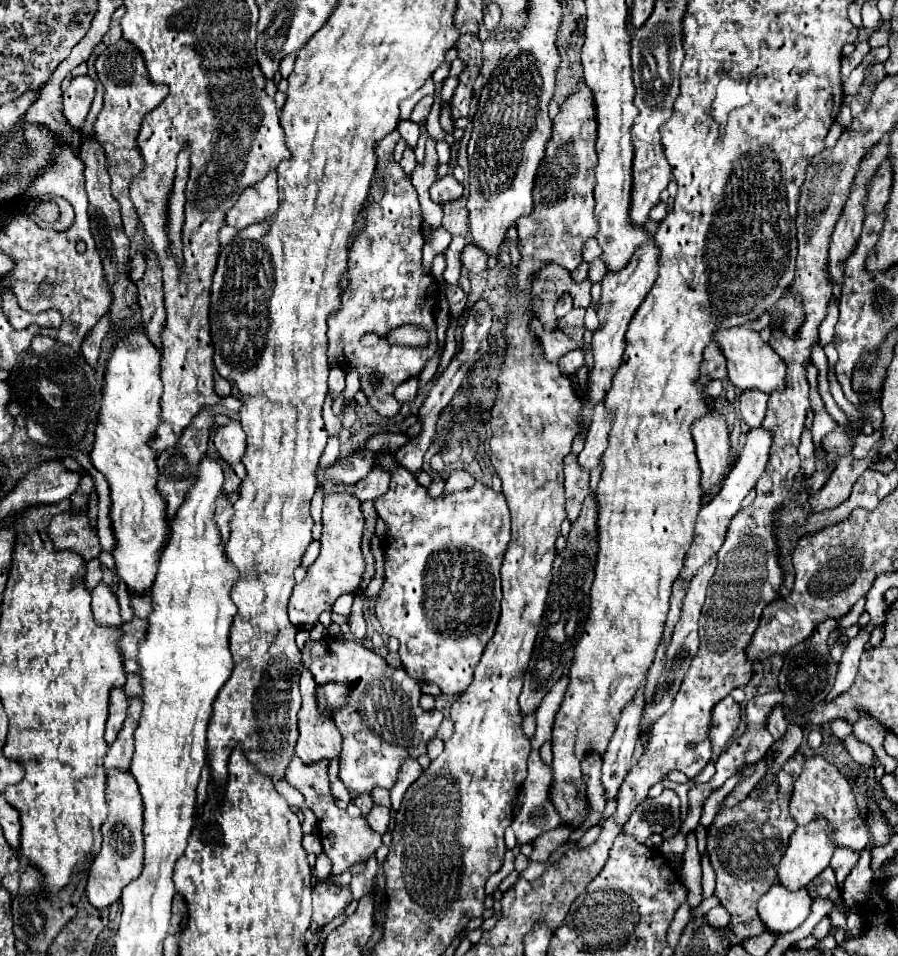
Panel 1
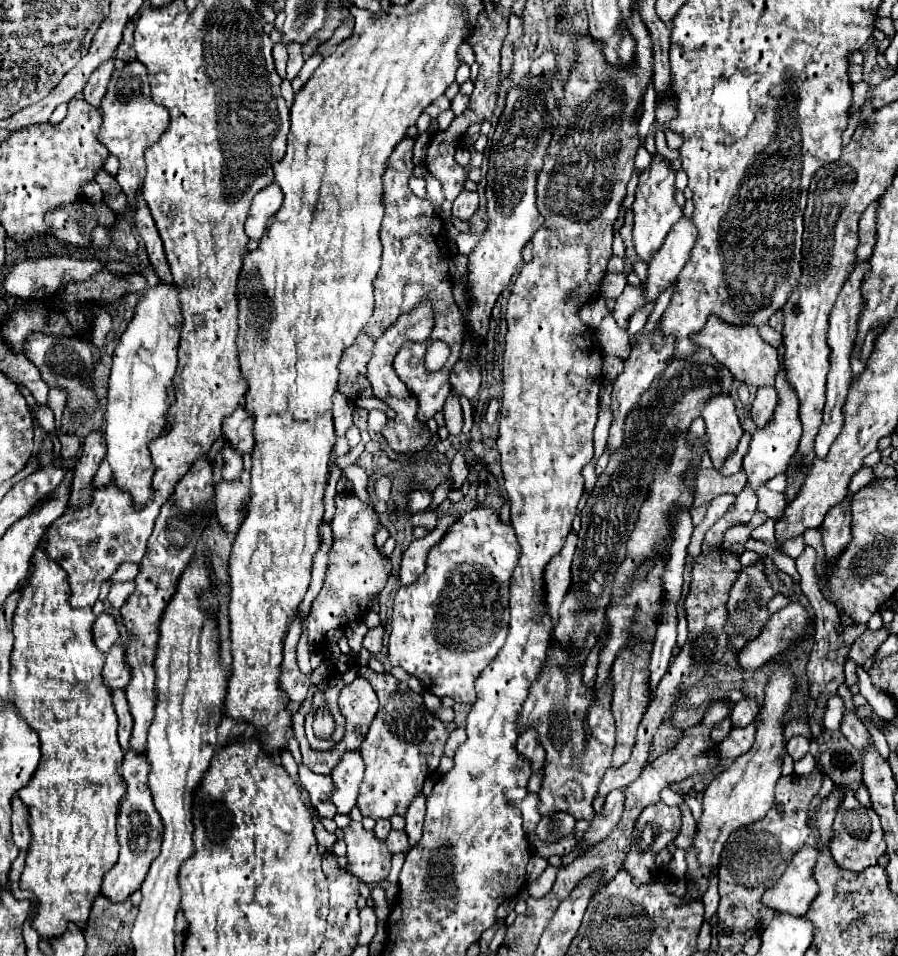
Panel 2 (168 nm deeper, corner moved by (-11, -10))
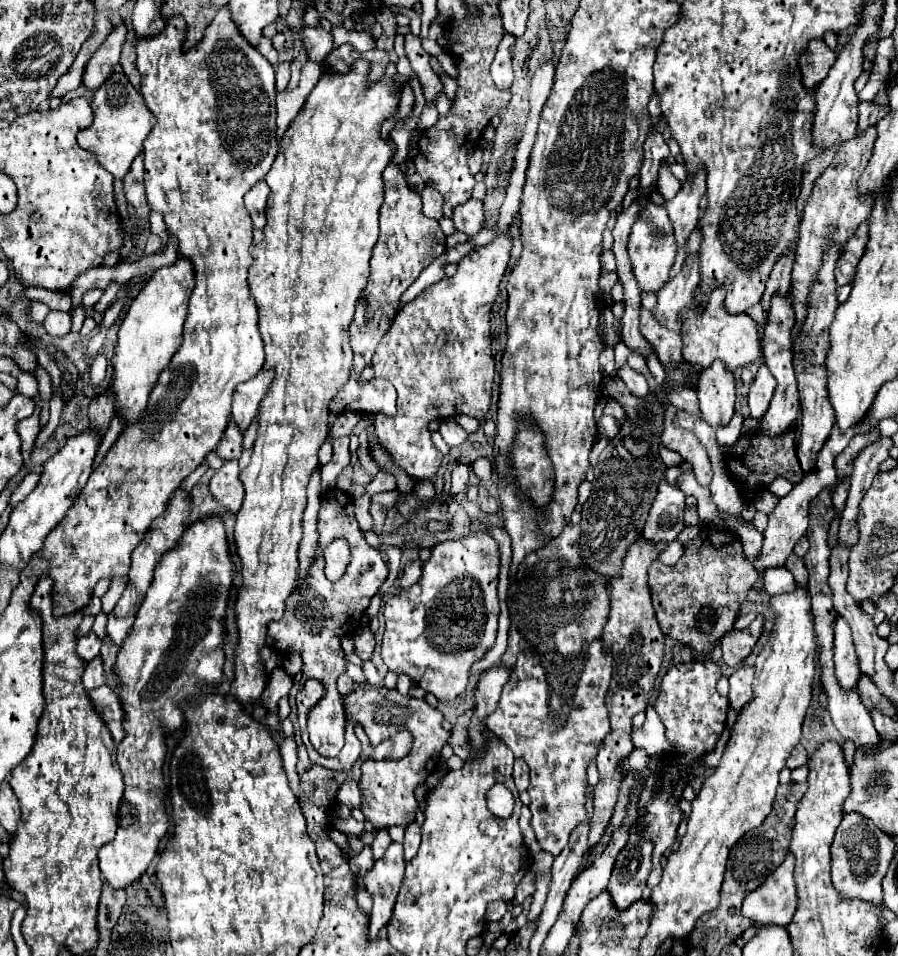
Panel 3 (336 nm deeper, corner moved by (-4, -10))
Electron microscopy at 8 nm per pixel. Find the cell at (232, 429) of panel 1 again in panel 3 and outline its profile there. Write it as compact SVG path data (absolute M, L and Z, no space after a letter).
M262 369L254 375L254 379L248 379L236 387L234 401L232 401L232 419L236 419L240 431L246 431L252 423L252 419L258 413L260 401L264 399L270 383L272 383L274 371Z

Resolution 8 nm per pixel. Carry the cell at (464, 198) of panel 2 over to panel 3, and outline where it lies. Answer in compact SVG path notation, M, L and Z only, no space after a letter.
M470 199L468 203L456 207L452 219L454 219L458 231L462 231L462 233L466 233L466 235L476 235L476 233L484 227L482 201Z

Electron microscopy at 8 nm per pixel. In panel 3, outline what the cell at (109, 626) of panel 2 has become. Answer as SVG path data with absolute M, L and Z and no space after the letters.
M90 631L88 635L84 635L84 637L78 639L78 643L76 643L76 653L78 653L80 659L92 661L94 657L100 655L100 645L102 645L102 641Z

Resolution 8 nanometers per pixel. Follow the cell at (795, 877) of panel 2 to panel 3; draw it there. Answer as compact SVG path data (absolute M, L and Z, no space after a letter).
M786 855L782 865L754 891L750 891L742 903L742 915L756 925L780 925L786 927L796 911L798 895L794 883L794 859Z

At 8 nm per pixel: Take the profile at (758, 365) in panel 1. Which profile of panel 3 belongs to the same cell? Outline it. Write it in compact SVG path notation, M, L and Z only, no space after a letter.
M700 287L694 291L694 299L688 307L680 309L680 335L682 335L682 357L690 363L700 363L702 367L710 367L712 361L720 359L726 363L730 371L736 371L740 367L746 367L754 361L760 359L760 335L758 335L758 325L752 317L746 313L730 315L724 307L724 297L726 297L726 287L716 287L708 295L708 301L704 303L704 295L700 295Z

